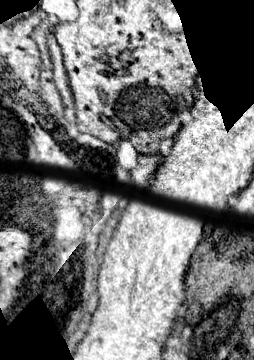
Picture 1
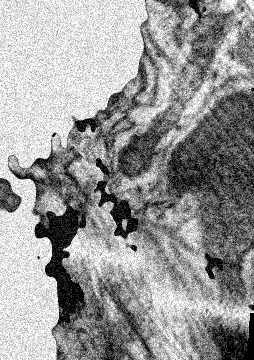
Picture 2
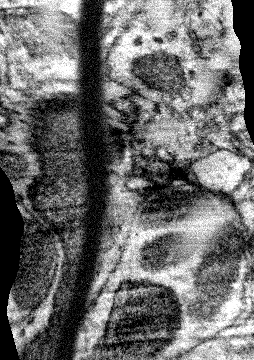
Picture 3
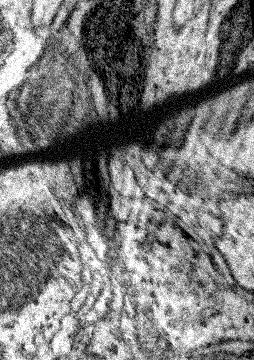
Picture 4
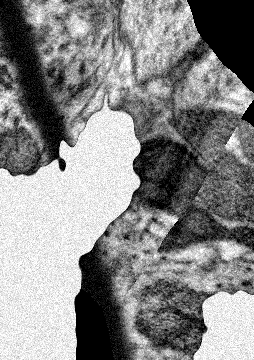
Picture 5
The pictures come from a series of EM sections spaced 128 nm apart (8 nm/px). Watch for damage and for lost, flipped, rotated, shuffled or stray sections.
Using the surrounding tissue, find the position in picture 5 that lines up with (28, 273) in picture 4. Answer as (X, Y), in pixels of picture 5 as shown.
(9, 131)

